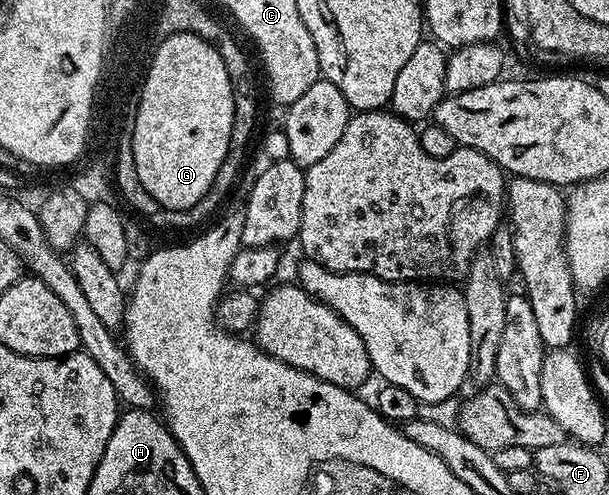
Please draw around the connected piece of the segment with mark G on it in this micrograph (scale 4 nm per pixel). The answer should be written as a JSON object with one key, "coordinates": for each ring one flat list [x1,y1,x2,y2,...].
{"coordinates":[[184,32,165,38,156,48,143,77,132,146,138,182,157,200,160,208,186,210,212,189,214,178,218,178,218,166,222,166,230,150,233,126,232,79,215,43]]}

